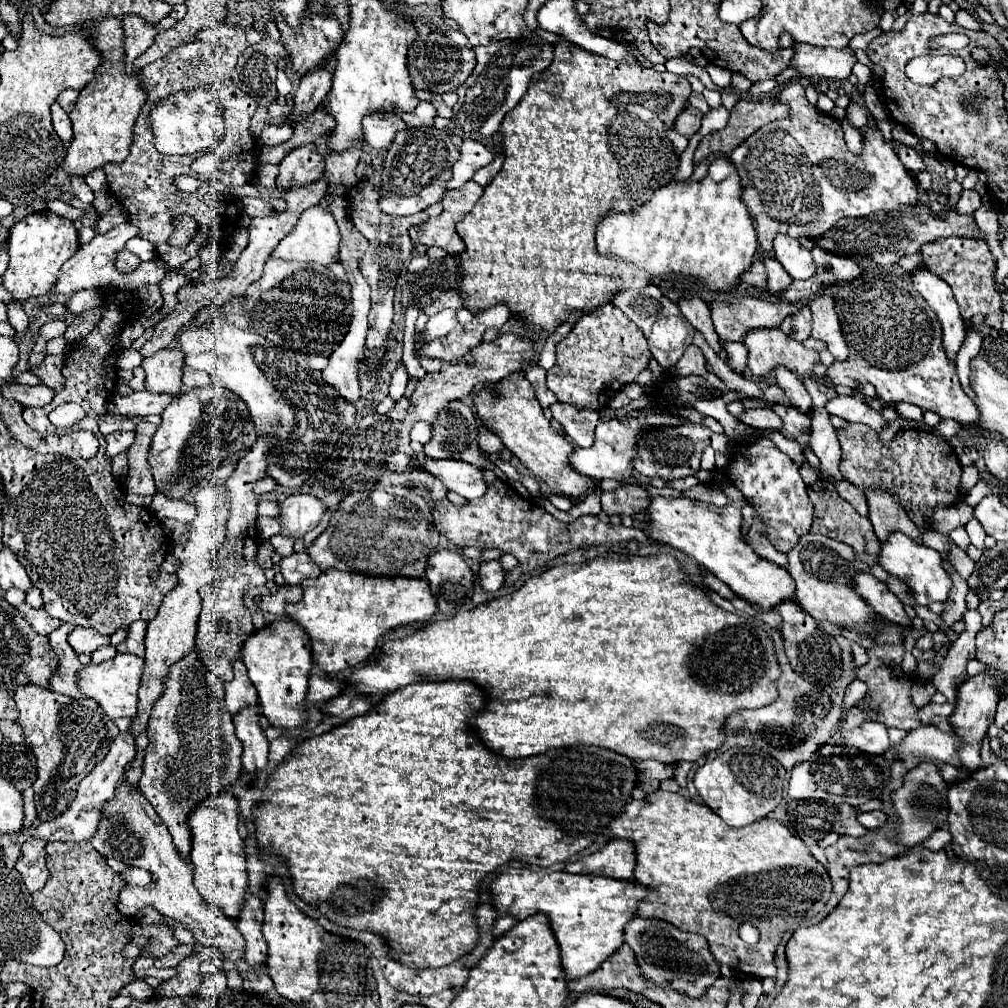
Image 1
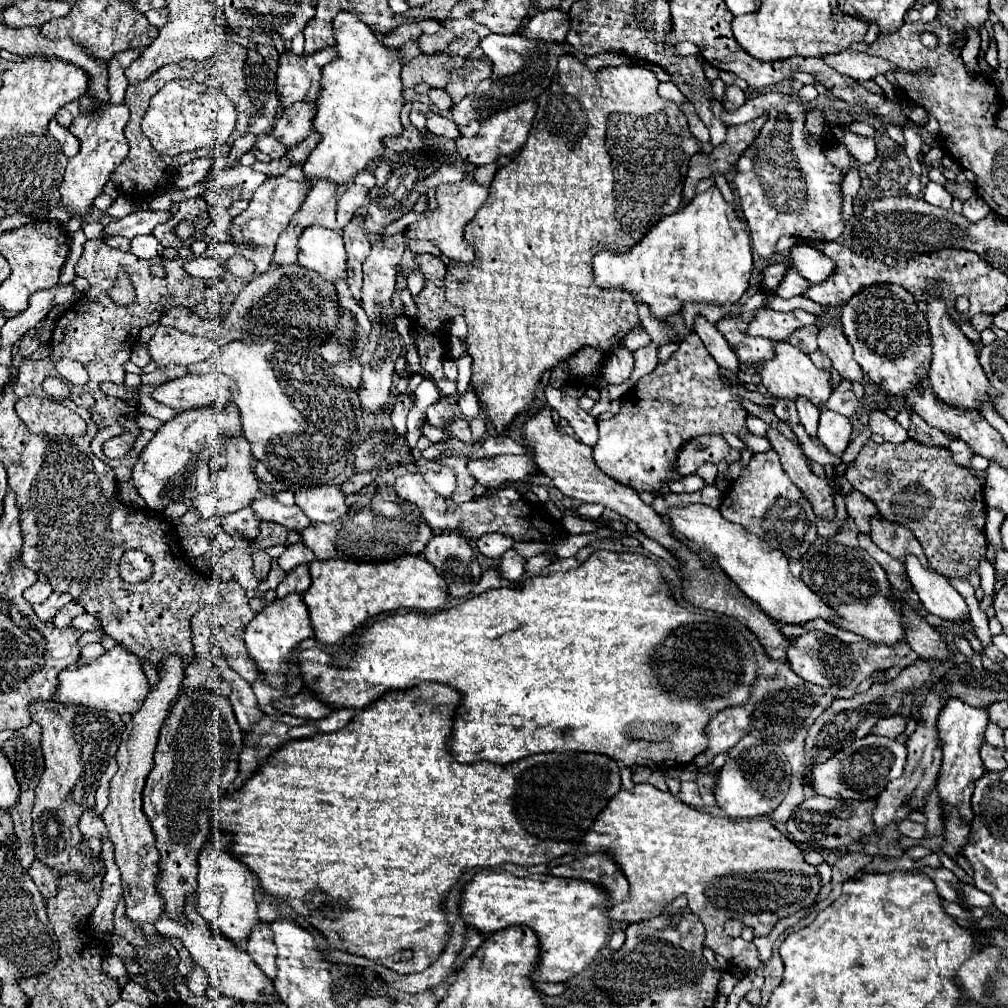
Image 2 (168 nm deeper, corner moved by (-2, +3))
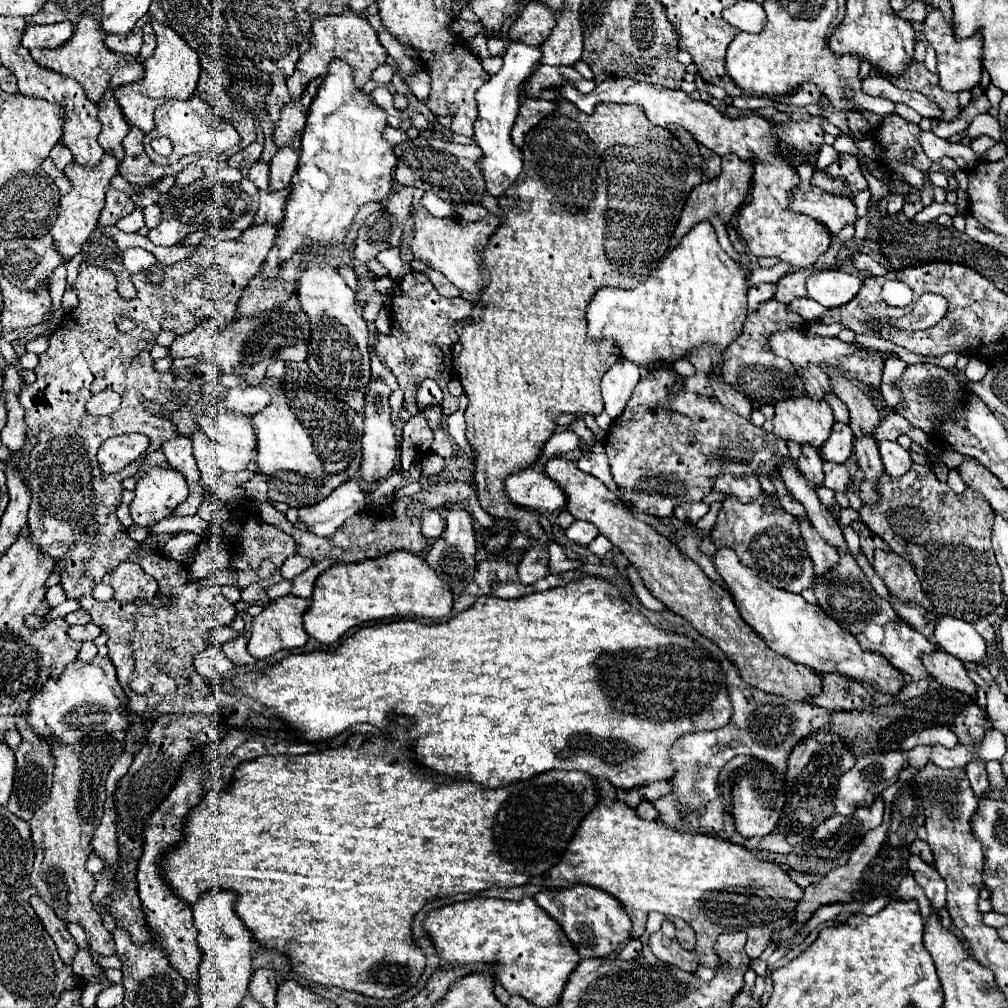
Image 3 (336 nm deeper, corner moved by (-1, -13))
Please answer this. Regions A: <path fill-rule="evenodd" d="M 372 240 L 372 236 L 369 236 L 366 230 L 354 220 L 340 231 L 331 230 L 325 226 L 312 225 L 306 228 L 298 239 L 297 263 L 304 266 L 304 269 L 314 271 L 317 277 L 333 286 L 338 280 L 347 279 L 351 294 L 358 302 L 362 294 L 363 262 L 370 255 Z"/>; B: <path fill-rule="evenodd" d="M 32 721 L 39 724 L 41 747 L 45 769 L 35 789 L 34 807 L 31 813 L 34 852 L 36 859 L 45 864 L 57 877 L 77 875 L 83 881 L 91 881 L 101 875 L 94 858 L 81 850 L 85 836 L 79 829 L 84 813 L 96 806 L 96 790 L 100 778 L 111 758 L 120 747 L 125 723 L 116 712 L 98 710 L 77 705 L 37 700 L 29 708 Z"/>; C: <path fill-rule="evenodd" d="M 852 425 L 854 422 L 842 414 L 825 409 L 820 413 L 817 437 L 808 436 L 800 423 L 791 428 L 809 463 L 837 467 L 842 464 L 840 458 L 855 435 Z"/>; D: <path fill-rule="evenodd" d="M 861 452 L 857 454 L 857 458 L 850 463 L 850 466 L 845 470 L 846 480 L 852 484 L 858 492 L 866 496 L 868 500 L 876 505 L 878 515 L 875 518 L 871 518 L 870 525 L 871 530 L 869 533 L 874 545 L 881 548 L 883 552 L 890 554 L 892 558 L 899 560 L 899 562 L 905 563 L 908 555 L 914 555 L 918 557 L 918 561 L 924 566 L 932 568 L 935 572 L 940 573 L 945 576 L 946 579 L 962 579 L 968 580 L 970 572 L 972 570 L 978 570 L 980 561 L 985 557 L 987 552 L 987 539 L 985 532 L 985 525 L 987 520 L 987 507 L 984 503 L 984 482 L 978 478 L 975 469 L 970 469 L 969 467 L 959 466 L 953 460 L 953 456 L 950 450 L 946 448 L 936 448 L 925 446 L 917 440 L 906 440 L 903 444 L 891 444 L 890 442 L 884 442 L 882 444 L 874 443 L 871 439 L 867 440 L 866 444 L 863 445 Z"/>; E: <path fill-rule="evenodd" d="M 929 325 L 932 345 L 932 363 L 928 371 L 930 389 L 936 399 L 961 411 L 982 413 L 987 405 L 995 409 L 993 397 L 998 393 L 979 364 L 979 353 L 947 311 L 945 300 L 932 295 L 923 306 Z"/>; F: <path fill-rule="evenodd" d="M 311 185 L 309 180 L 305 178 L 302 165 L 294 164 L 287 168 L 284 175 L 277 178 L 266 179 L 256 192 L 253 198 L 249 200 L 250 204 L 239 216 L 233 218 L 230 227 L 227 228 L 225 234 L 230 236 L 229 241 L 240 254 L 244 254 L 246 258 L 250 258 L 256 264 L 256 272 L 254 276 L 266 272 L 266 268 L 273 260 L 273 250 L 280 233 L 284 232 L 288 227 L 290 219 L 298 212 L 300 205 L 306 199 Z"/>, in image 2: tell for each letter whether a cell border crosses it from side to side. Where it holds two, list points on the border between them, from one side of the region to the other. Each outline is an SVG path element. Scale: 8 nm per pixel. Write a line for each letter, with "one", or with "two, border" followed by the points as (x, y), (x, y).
A: two, border (340, 231), (346, 253), (347, 278)
B: one
C: two, border (817, 437), (827, 449), (839, 459)
D: two, border (878, 515), (890, 522), (903, 525), (921, 546), (929, 566)
E: one
F: one

